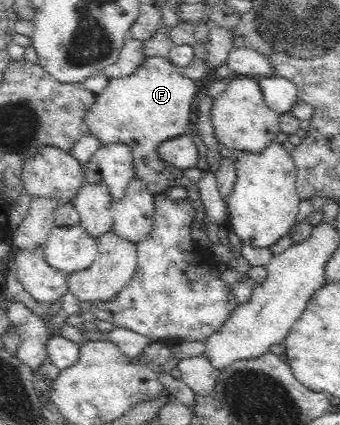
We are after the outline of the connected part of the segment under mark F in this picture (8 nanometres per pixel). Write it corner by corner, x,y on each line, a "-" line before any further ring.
147,57
132,75
109,80
106,89
86,111
84,128
101,145
125,143
133,154
134,178
143,181
154,195
172,187
187,187
189,183
183,171
162,161
156,149
165,141
188,134
194,120
198,90
199,82
182,74
168,57

